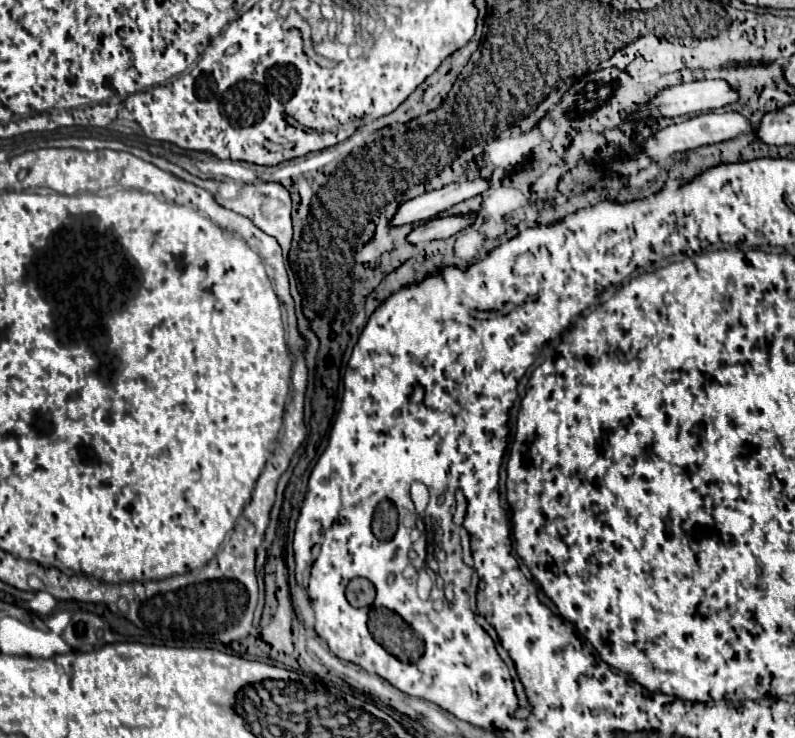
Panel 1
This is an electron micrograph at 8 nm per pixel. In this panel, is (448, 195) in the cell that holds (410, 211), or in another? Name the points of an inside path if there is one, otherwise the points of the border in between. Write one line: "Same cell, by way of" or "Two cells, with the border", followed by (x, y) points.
Same cell, by way of (429, 204)

